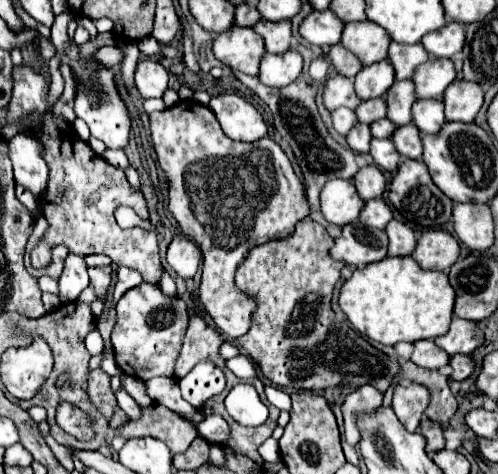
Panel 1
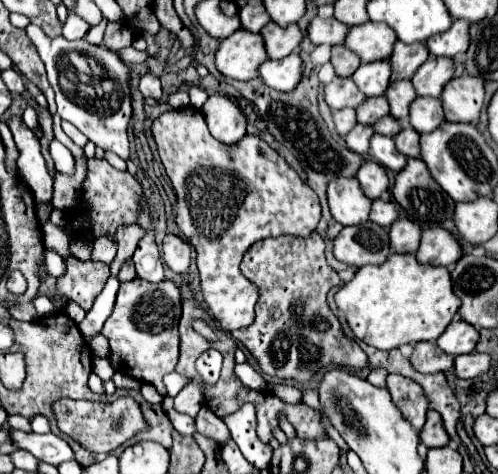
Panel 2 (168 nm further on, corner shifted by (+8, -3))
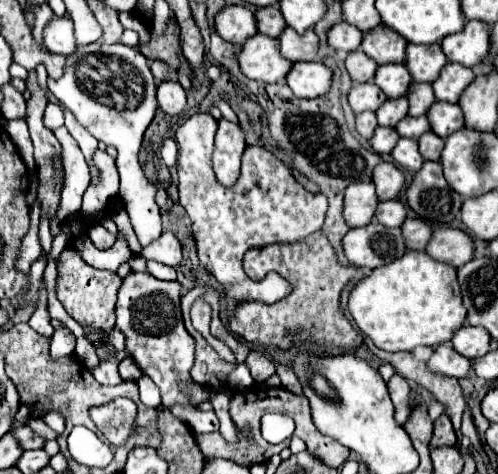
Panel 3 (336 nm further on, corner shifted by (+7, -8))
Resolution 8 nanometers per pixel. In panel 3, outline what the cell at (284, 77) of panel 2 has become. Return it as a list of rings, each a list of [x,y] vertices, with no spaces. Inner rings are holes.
[[[297,62],[293,64],[287,84],[297,98],[319,98],[329,92],[333,70],[323,62]]]

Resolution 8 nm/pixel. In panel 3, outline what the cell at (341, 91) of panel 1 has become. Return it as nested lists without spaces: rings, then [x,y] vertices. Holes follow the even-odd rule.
[[[373,82],[353,84],[353,88],[349,92],[349,104],[355,114],[365,112],[365,110],[377,110],[385,100],[387,100],[387,96]]]

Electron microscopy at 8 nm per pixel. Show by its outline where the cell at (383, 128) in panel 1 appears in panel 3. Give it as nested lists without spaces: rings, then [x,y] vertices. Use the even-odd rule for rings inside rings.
[[[405,116],[395,128],[397,128],[399,136],[405,136],[405,138],[413,138],[413,140],[417,140],[417,138],[419,138],[421,134],[425,134],[431,126],[429,126],[427,116],[417,116],[417,118],[413,118],[413,116]]]

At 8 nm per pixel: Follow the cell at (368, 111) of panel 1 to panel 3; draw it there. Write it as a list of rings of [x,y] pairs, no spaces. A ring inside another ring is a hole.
[[[405,96],[387,100],[383,106],[377,108],[377,120],[381,126],[395,126],[401,118],[407,116],[407,110],[409,110],[409,102]]]

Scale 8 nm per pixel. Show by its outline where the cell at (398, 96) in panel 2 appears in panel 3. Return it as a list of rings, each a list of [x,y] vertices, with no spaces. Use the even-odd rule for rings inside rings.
[[[413,82],[409,86],[407,100],[409,100],[409,116],[427,114],[427,110],[435,102],[435,94],[433,94],[431,84],[427,84],[427,82]]]

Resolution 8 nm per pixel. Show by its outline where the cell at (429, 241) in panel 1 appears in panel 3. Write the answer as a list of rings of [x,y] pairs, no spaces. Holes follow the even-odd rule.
[[[441,228],[433,234],[427,252],[435,260],[443,260],[447,264],[453,264],[455,268],[467,264],[473,260],[475,254],[475,242],[473,238],[459,228]]]

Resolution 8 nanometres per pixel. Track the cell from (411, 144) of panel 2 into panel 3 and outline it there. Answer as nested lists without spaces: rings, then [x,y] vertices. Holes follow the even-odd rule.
[[[425,132],[421,138],[419,138],[419,152],[425,160],[439,160],[441,158],[441,152],[443,152],[443,144],[445,140],[435,136],[433,132]]]

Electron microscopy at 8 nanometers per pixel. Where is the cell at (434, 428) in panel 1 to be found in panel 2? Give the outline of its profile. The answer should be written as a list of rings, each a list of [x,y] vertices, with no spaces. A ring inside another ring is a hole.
[[[428,411],[426,415],[426,425],[420,431],[420,441],[430,449],[430,447],[444,447],[448,443],[448,435],[442,427],[442,419],[436,411]]]

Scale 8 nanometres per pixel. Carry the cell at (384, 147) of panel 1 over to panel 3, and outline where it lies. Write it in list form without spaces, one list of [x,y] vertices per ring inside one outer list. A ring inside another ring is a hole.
[[[401,138],[397,142],[397,148],[393,148],[391,156],[401,168],[407,168],[409,172],[417,172],[425,162],[423,156],[419,154],[417,140],[411,140],[411,138]]]

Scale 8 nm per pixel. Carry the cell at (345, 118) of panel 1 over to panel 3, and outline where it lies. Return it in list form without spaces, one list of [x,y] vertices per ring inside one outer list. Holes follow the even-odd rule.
[[[363,112],[363,114],[357,114],[357,132],[363,136],[363,138],[371,138],[373,136],[373,130],[377,128],[377,118],[375,118],[375,112]]]

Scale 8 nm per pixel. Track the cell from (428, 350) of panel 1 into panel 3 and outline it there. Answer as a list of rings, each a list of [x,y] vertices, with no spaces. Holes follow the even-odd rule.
[[[445,344],[437,346],[435,354],[427,364],[433,372],[443,376],[453,376],[453,378],[465,378],[471,372],[471,360]]]

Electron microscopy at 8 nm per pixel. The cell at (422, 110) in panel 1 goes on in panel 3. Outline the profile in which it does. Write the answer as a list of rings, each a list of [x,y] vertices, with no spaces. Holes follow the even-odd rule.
[[[435,102],[429,112],[429,124],[431,130],[441,136],[447,138],[451,136],[455,130],[459,130],[463,126],[463,112],[459,108],[459,104],[449,104],[449,102]]]

